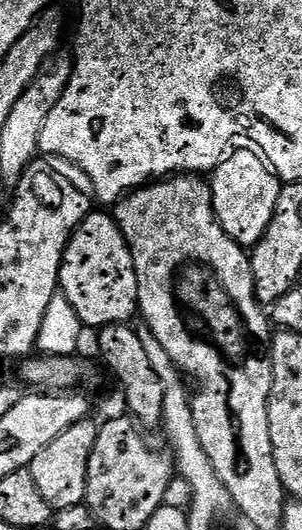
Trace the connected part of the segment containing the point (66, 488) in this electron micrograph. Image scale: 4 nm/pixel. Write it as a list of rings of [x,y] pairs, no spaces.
[[[94,420],[72,424],[48,448],[44,448],[32,460],[28,467],[32,480],[36,480],[36,488],[40,488],[40,496],[48,500],[51,511],[64,508],[76,508],[86,501],[86,485],[88,484],[88,460],[92,456],[92,448],[96,448],[96,436],[99,423]]]

